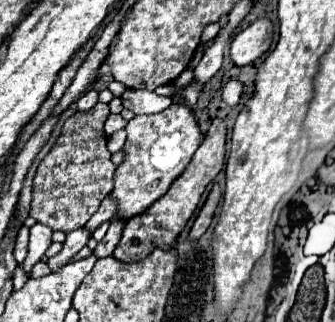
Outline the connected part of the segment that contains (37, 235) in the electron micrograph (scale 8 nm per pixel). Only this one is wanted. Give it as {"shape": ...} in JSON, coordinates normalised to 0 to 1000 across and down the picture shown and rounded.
{"shape":[[[107,693],[87,711],[87,758],[78,811],[72,811],[72,842],[90,848],[90,829],[101,811],[119,811],[137,776],[155,758],[155,711],[131,696]]]}

